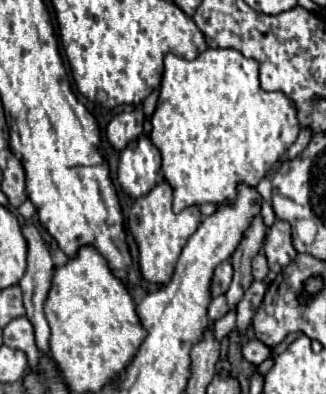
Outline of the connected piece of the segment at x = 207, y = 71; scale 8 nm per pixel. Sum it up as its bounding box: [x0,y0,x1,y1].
[151,49,301,211]

